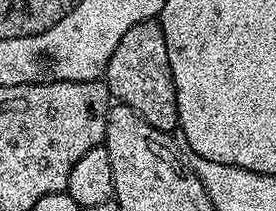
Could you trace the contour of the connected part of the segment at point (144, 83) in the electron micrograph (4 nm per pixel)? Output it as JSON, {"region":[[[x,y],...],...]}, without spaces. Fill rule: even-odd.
{"region":[[[158,20],[142,21],[137,23],[137,27],[125,31],[121,43],[117,43],[117,51],[113,51],[113,59],[109,59],[107,64],[105,84],[118,104],[137,111],[137,115],[141,115],[149,127],[157,127],[157,131],[168,135],[179,129],[177,95],[169,67],[169,51],[165,47],[163,27]]]}

